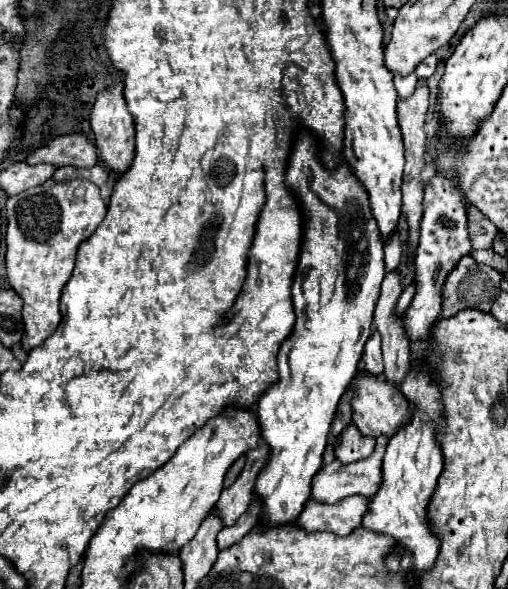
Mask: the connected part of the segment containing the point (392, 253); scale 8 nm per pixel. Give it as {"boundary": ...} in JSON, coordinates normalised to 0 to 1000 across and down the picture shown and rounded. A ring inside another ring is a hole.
{"boundary":[[[774,397],[758,414],[758,462],[781,458],[789,441],[789,407],[785,397]]]}

